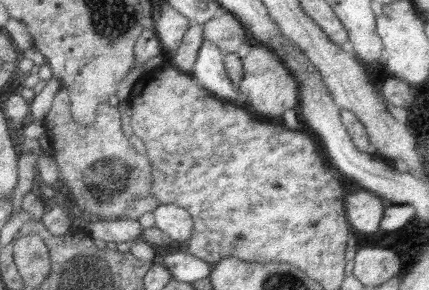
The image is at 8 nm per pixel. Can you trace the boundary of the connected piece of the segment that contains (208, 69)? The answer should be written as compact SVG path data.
M202 40L198 48L198 58L194 62L194 70L190 74L198 80L198 86L212 92L214 98L220 98L220 100L236 98L236 92L234 92L236 88L230 82L224 68L224 54L220 54L218 46L212 44L210 40Z

